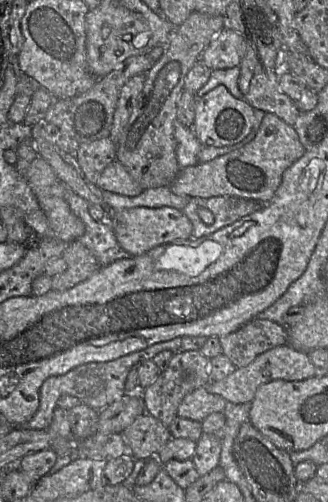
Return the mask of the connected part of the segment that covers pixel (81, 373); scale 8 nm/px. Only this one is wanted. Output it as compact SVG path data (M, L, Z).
M181 337L153 344L143 350L119 357L108 362L91 362L77 366L63 375L50 376L44 380L39 391L39 406L31 419L23 425L29 429L48 429L57 402L63 395L79 398L92 409L101 410L121 399L126 394L125 382L131 368L141 361L152 360L158 353L171 351L182 352Z

